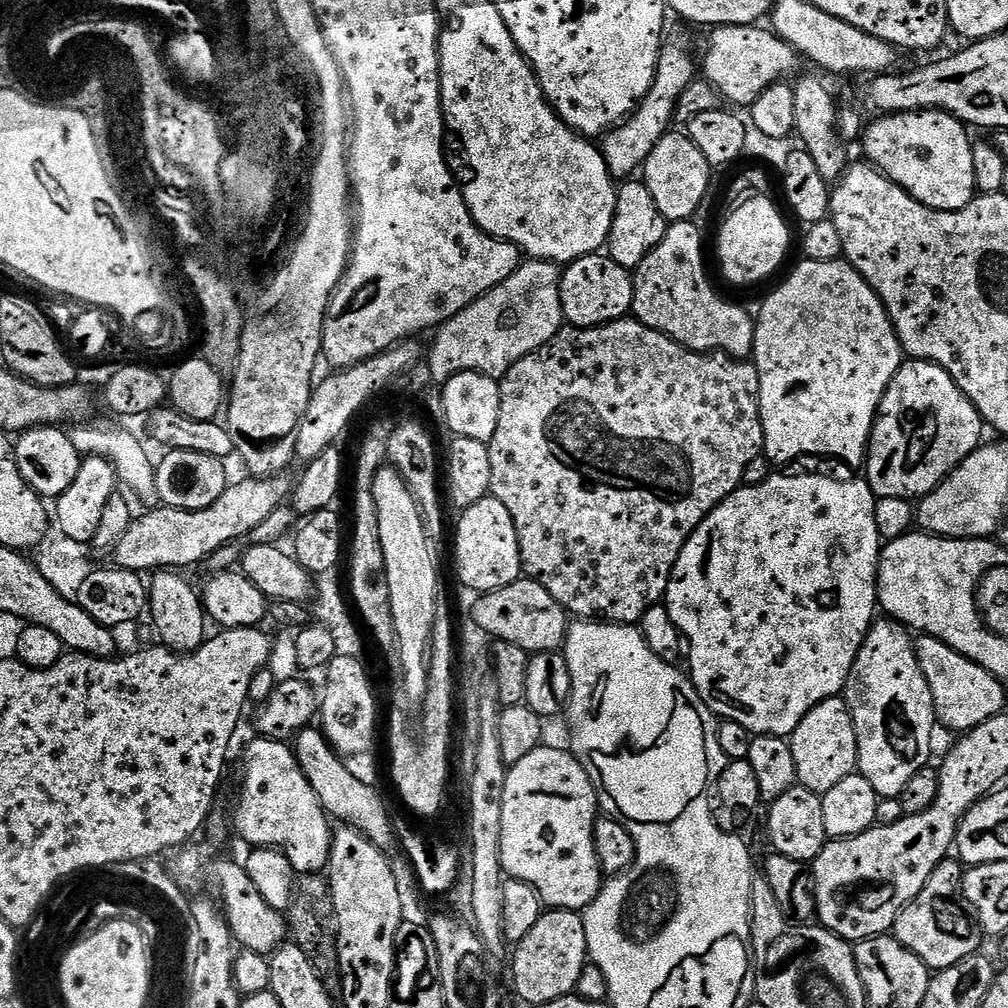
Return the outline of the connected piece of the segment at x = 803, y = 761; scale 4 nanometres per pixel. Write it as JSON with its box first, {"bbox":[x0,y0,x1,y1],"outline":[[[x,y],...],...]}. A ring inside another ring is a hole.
{"bbox":[790,698,857,794],"outline":[[[843,698],[823,700],[821,704],[814,706],[806,714],[806,718],[802,718],[802,722],[798,722],[798,726],[792,731],[790,743],[799,787],[823,794],[834,790],[834,786],[838,786],[842,778],[851,776],[857,771],[856,731],[852,712]]]}

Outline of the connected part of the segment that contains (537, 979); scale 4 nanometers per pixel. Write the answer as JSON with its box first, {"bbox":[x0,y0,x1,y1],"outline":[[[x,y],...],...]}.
{"bbox":[512,910,590,1006],"outline":[[[548,910],[541,915],[539,922],[526,934],[524,940],[515,945],[516,957],[512,960],[512,984],[516,992],[528,1004],[542,1006],[546,1002],[560,1000],[563,996],[575,993],[578,977],[582,974],[590,957],[586,946],[586,930],[584,917],[580,912],[565,912],[563,910]]]}

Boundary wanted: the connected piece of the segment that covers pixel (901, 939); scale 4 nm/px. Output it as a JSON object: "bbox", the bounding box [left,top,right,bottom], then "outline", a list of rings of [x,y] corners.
{"bbox":[891,858,982,970],"outline":[[[956,858],[944,859],[932,871],[926,886],[922,886],[920,893],[901,910],[896,925],[892,927],[891,935],[895,936],[896,941],[913,952],[929,970],[949,968],[962,962],[962,958],[977,955],[981,951],[982,933],[979,927],[959,903],[956,905],[948,900],[959,893],[961,879],[961,861]]]}

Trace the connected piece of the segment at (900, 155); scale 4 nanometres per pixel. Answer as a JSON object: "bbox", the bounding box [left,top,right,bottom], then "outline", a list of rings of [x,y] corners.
{"bbox":[862,110,977,212],"outline":[[[925,110],[923,112],[899,112],[893,116],[879,117],[867,125],[862,132],[864,144],[863,159],[877,168],[883,176],[890,178],[910,198],[922,202],[922,206],[939,212],[962,210],[977,195],[974,178],[973,137],[968,137],[969,129],[949,112]]]}

